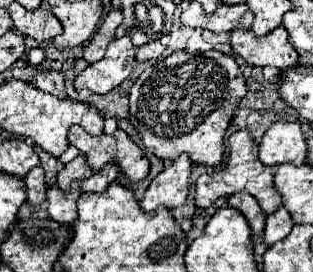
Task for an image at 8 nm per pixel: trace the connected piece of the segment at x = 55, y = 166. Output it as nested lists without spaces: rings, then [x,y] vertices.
[[[33,147],[33,149],[35,149],[35,153],[37,153],[37,155],[39,155],[39,159],[41,159],[41,167],[45,169],[45,181],[55,179],[55,177],[57,177],[57,173],[61,171],[63,163],[61,163],[55,155],[51,155],[51,153],[43,151],[41,147]]]

